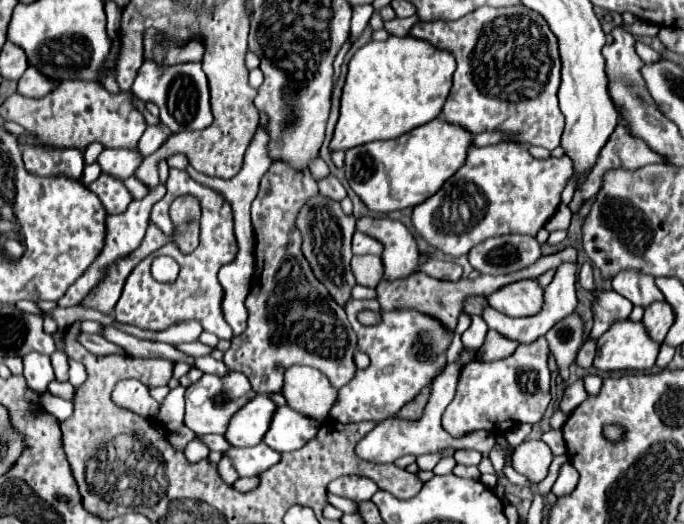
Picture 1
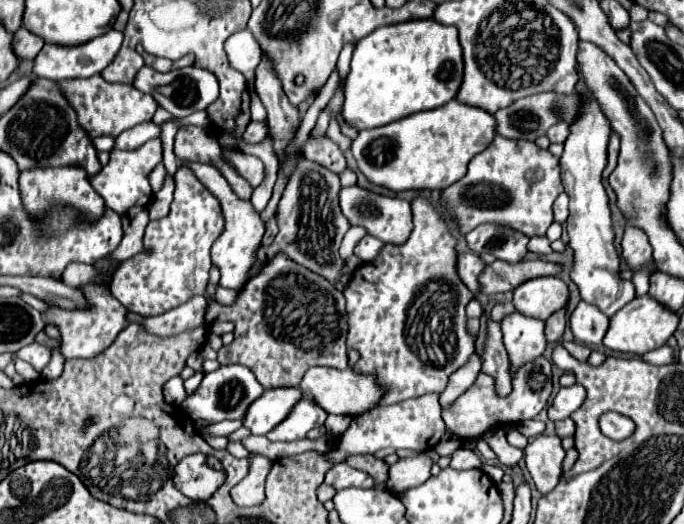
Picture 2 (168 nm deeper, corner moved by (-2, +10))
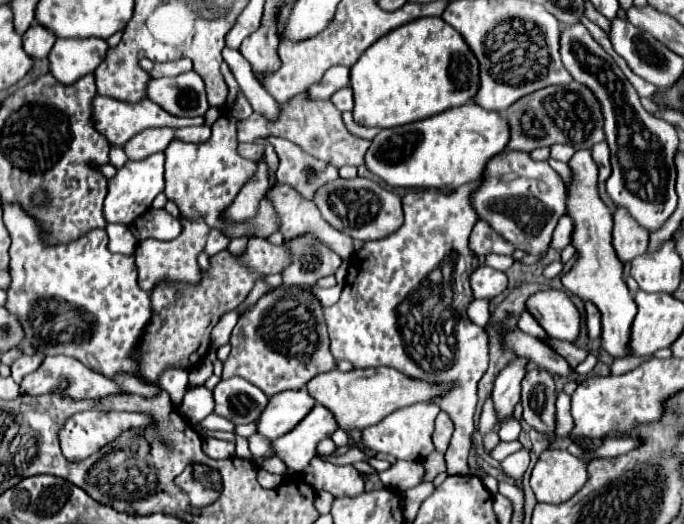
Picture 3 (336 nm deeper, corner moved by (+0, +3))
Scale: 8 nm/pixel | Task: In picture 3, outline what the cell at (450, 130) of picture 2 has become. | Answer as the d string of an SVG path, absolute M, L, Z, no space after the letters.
M466 103L460 107L452 107L444 113L432 115L428 119L382 129L374 139L366 153L366 167L382 177L392 187L424 187L424 189L458 189L470 181L482 179L486 163L502 153L510 141L508 121L502 113L494 113L490 109L482 109L476 103Z

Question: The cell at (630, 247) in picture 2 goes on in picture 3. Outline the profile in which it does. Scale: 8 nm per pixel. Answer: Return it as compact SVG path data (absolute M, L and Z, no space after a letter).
M616 207L612 213L614 229L612 229L612 245L616 255L622 259L622 263L632 261L634 257L642 255L648 249L648 233L642 229L626 209Z

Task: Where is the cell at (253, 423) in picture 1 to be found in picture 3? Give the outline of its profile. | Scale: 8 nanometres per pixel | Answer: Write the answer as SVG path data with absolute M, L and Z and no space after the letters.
M304 389L282 391L270 397L262 417L258 419L258 433L274 441L292 431L314 405L314 397L310 397L310 393L306 393Z

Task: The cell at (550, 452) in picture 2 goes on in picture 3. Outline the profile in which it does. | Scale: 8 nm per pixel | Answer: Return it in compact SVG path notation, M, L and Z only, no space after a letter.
M546 449L530 477L530 485L540 503L562 503L574 497L588 481L586 461L562 449Z

